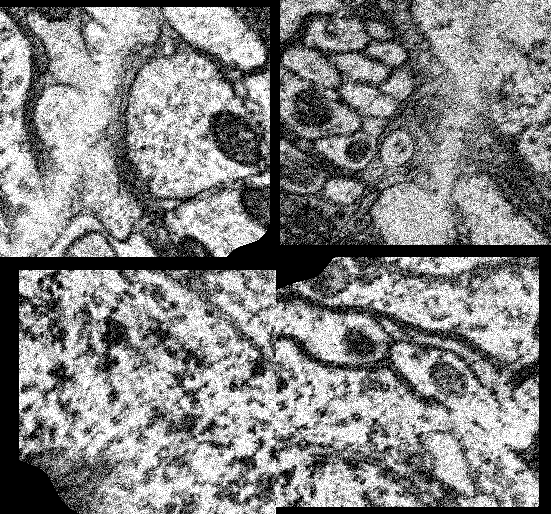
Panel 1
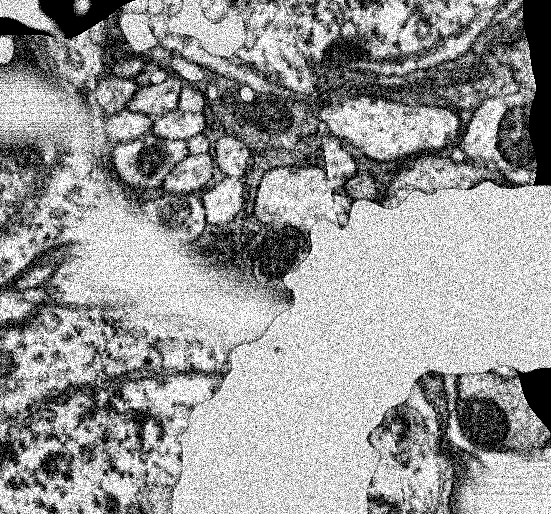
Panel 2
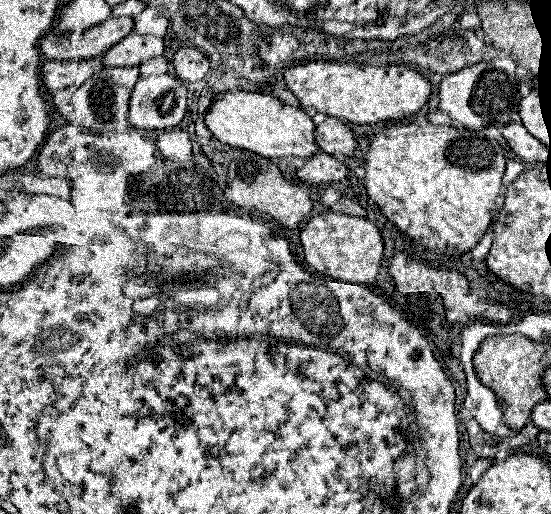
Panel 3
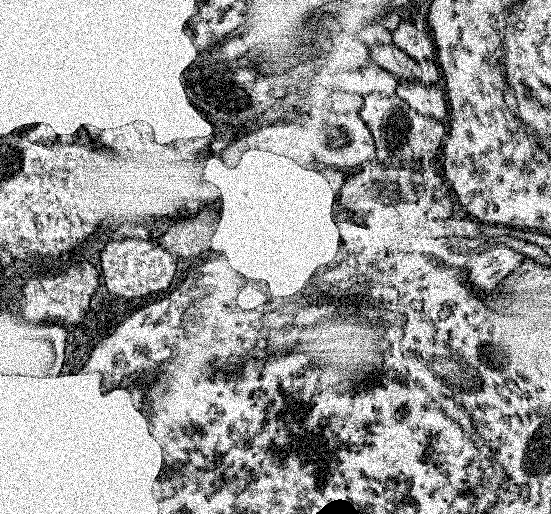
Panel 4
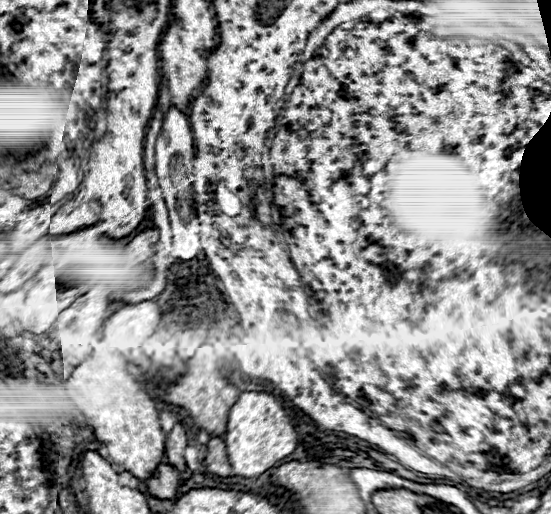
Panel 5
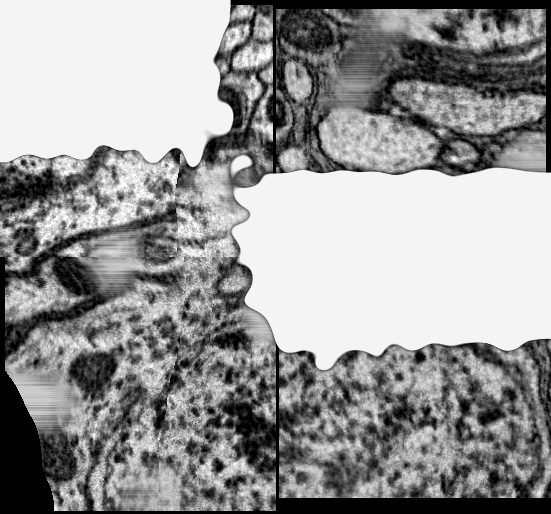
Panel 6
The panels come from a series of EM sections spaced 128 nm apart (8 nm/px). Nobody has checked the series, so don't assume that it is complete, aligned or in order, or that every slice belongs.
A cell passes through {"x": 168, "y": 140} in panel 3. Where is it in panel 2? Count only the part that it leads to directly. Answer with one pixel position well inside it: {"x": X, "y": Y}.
{"x": 223, "y": 203}

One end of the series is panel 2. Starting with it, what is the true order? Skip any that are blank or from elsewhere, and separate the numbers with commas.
2, 5, 1, 6, 4, 3

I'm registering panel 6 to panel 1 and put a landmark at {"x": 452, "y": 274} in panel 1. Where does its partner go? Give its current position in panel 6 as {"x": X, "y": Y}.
{"x": 92, "y": 176}

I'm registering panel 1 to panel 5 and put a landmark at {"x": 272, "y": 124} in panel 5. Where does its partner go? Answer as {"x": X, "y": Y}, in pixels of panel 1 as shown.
{"x": 355, "y": 444}

